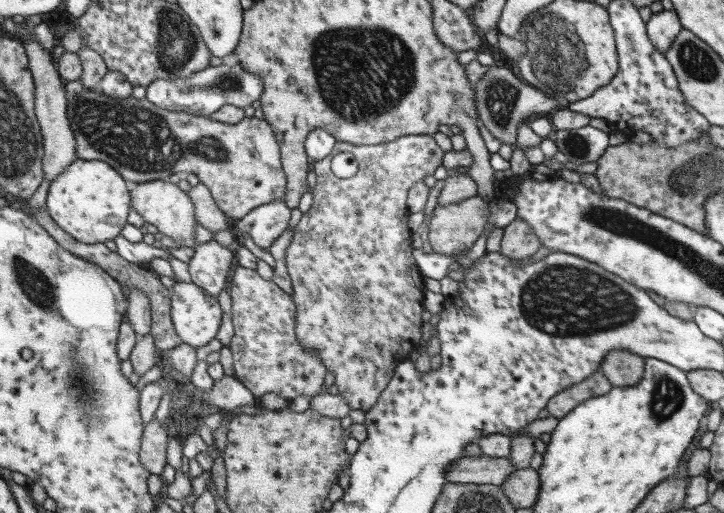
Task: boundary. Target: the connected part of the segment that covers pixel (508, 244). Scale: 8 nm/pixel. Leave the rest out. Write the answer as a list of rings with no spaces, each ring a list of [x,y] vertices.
[[[515,218],[503,229],[500,253],[509,259],[522,260],[529,258],[540,250],[540,239],[527,222]]]

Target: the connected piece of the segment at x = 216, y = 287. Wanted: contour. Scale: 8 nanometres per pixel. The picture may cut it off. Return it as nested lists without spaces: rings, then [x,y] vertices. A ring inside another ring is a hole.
[[[214,239],[198,244],[187,263],[191,274],[190,282],[217,297],[222,290],[227,289],[228,272],[234,255],[235,247],[224,247]]]

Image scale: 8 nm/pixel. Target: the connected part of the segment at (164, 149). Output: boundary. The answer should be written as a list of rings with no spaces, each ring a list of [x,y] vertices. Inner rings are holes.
[[[80,80],[64,82],[68,120],[73,128],[76,156],[80,160],[102,160],[112,165],[126,181],[150,182],[168,180],[172,174],[195,173],[205,184],[212,198],[225,215],[241,219],[261,204],[283,200],[287,191],[287,176],[281,165],[279,140],[268,122],[256,117],[244,117],[238,124],[224,124],[208,116],[187,112],[170,112],[152,104],[148,99],[114,99],[97,89],[84,89]]]

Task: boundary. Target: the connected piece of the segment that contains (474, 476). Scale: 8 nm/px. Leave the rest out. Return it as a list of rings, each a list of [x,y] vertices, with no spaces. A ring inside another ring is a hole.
[[[479,455],[459,458],[447,470],[447,482],[501,485],[515,471],[511,459]]]

